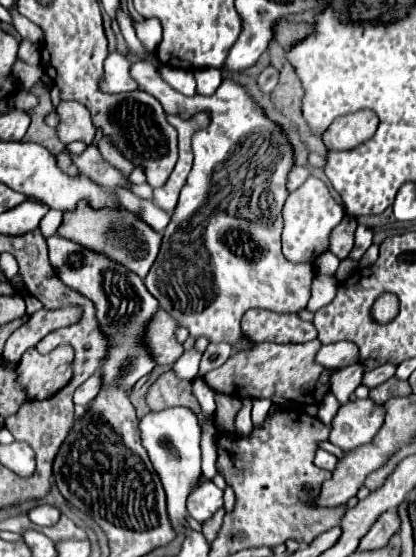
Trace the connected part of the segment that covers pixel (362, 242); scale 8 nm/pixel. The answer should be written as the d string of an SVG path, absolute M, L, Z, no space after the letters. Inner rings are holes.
M358 225L358 229L356 229L356 245L354 245L350 257L360 259L370 245L372 245L372 229L364 227L364 225Z

